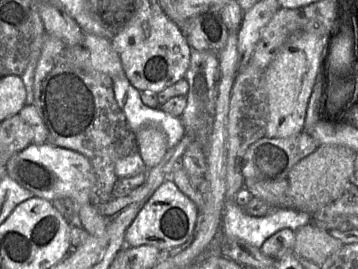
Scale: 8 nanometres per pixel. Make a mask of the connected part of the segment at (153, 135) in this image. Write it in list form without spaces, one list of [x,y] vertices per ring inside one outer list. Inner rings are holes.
[[[145,125],[135,132],[137,151],[145,166],[152,168],[168,151],[167,138],[160,128]]]

